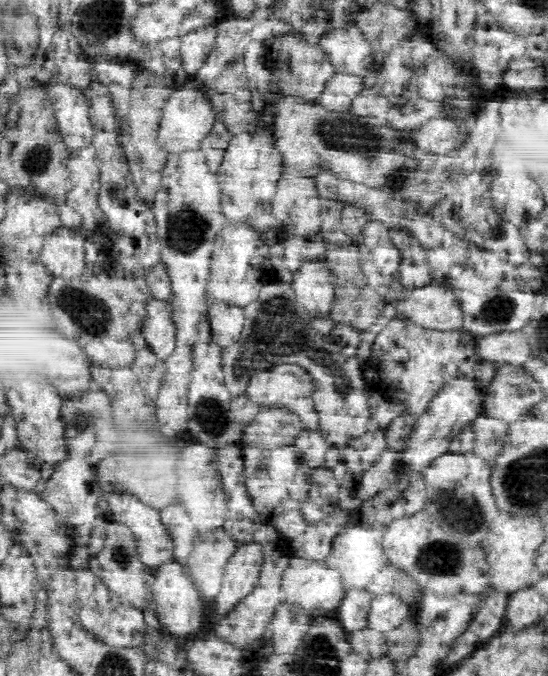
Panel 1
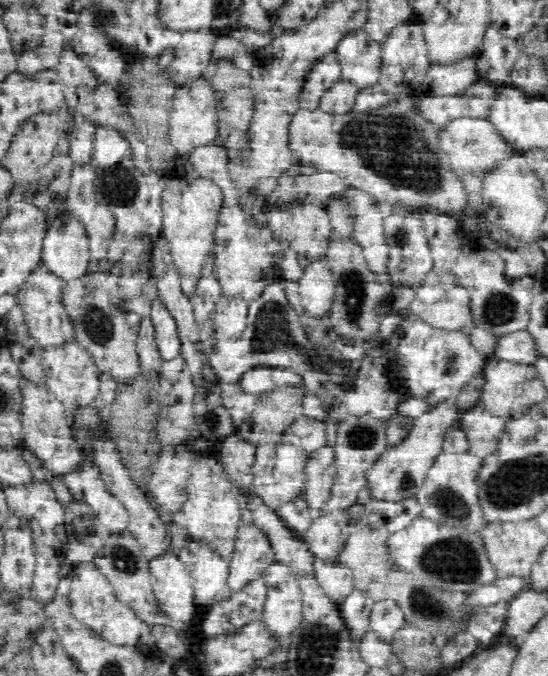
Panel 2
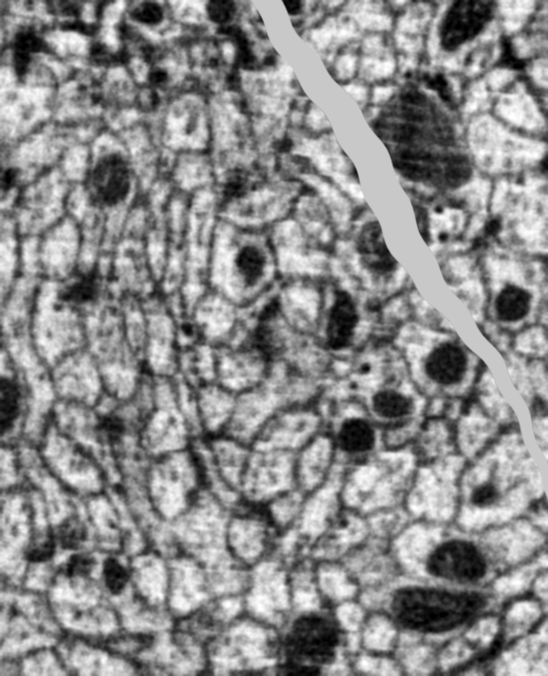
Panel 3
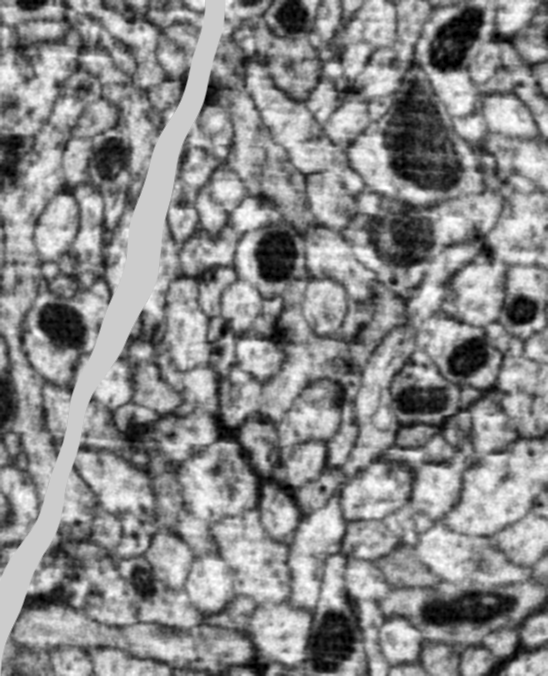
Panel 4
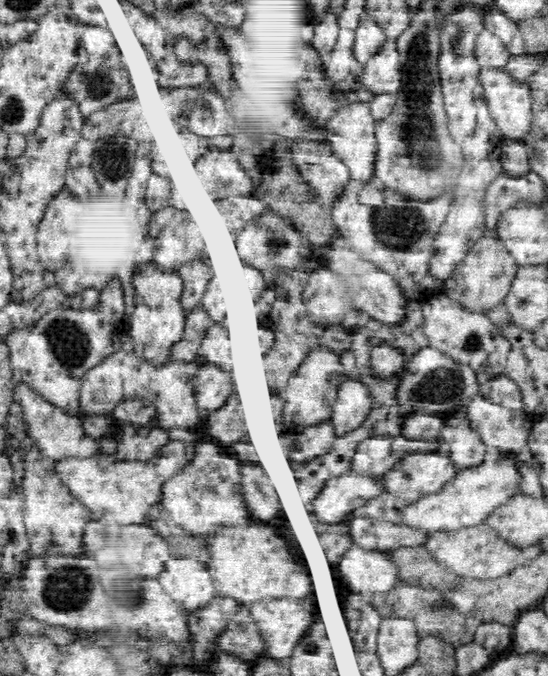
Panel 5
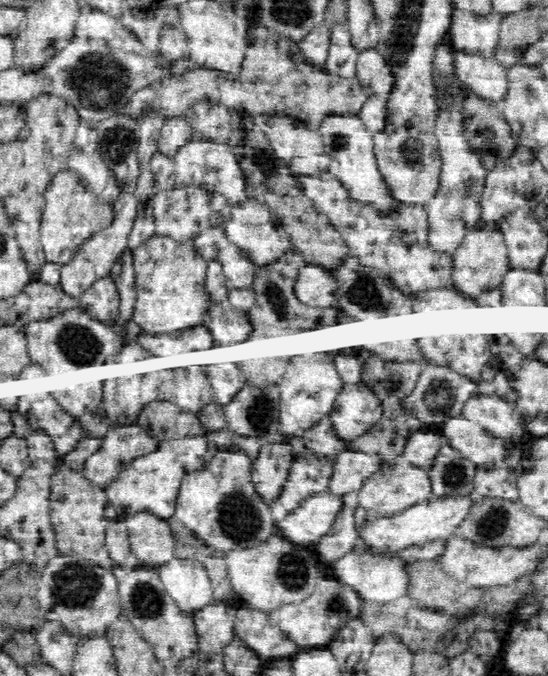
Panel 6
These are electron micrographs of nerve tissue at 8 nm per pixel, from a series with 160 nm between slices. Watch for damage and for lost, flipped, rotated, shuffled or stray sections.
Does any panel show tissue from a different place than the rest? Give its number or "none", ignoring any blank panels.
none

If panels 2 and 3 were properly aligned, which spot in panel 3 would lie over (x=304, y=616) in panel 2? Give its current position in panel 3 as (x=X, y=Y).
(x=292, y=623)

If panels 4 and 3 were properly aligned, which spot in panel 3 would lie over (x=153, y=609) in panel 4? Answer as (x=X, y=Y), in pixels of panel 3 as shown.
(x=126, y=613)

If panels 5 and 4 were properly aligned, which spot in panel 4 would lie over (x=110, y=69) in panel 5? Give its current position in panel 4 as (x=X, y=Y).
(x=111, y=64)

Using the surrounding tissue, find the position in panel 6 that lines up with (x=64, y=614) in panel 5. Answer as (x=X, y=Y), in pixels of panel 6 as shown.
(x=81, y=614)

